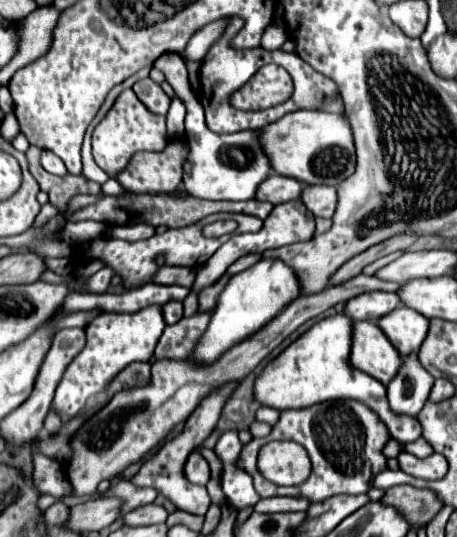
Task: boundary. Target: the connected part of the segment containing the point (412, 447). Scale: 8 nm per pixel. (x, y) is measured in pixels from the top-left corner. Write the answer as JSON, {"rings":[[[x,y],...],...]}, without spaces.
{"rings":[[[417,439],[417,441],[413,441],[413,443],[409,443],[409,445],[405,445],[403,447],[405,451],[409,451],[409,453],[413,453],[415,457],[419,457],[419,459],[425,459],[427,455],[431,455],[433,453],[433,449],[429,447],[429,443],[425,443],[425,439]]]}

